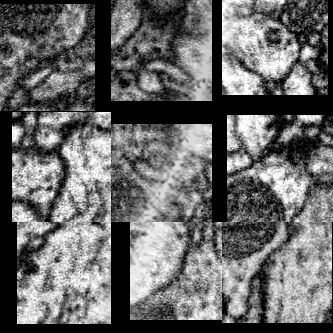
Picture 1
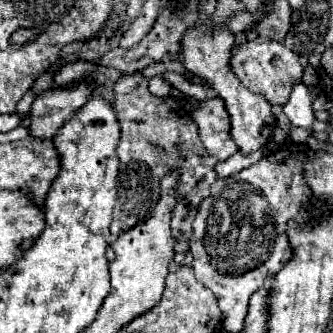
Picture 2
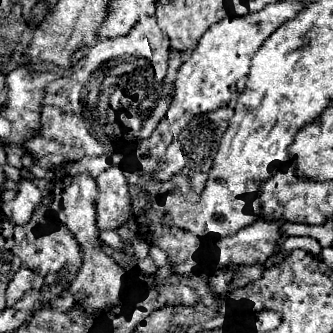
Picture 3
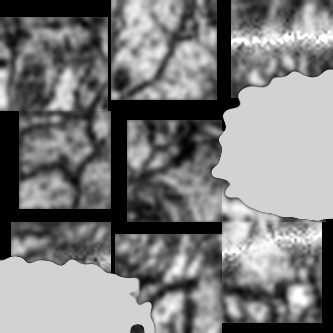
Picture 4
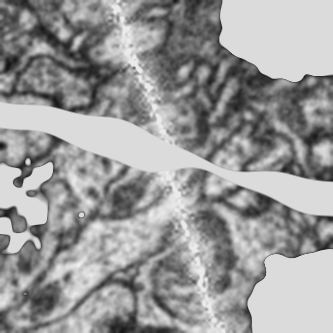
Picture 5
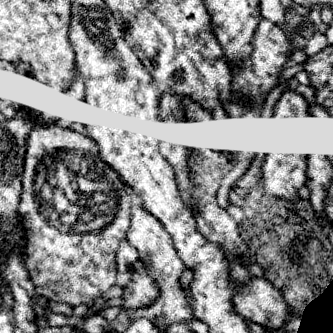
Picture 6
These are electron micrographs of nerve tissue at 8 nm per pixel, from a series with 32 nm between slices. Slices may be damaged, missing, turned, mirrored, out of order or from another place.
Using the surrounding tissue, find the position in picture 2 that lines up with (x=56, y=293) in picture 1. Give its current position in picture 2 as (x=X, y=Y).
(x=42, y=294)

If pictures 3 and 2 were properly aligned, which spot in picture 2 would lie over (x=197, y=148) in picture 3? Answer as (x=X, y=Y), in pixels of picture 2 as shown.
(x=135, y=183)

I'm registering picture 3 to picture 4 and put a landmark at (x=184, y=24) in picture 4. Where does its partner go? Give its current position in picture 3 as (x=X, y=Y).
(x=179, y=61)

